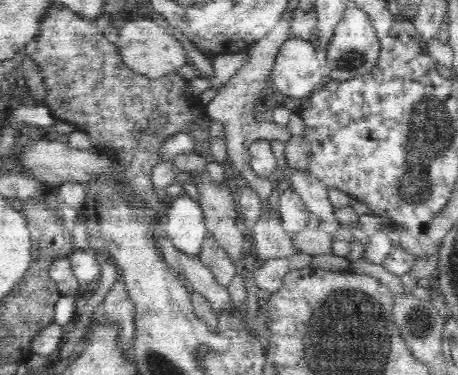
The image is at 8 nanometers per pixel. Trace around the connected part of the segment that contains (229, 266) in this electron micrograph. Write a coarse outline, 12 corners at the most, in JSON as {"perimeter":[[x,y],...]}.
{"perimeter":[[210,233],[199,258],[215,281],[227,287],[237,268]]}

